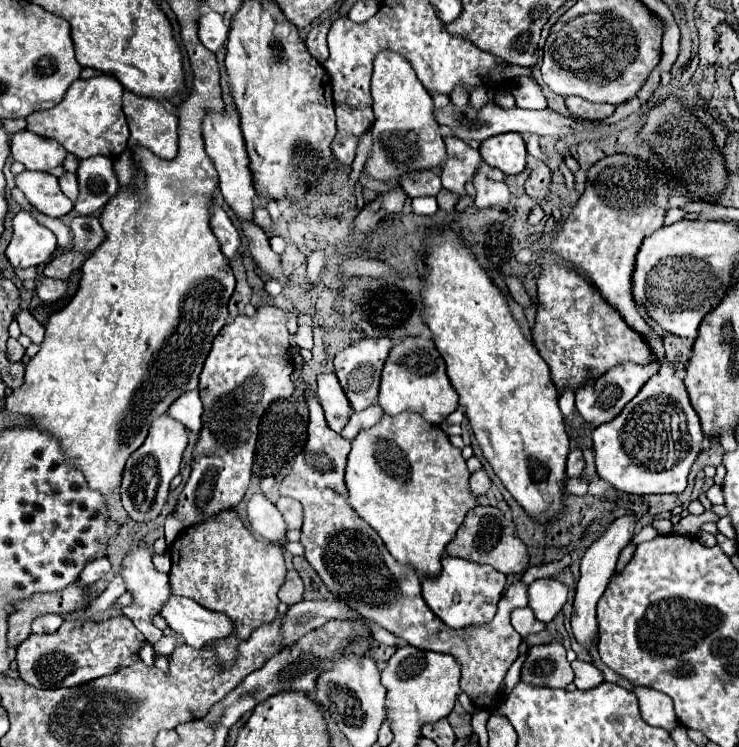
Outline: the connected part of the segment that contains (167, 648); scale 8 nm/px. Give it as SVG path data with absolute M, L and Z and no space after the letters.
M163 636L157 644L153 644L153 648L161 654L161 656L171 656L171 652L177 646L177 638L175 636Z

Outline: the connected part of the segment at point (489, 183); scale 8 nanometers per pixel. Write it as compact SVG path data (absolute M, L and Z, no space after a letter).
M477 170L473 176L473 186L477 190L475 194L475 206L477 208L489 208L489 206L507 206L509 204L509 188L505 182L489 180L483 170Z

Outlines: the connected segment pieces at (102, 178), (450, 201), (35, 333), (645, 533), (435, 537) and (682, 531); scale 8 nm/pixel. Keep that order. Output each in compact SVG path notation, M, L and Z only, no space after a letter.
M93 156L79 164L79 198L75 200L75 210L81 216L89 216L101 210L117 192L119 182L113 172L113 160L107 156Z
M441 190L437 194L437 204L439 204L441 210L453 210L455 204L457 204L457 200L459 200L459 196L453 194L453 192L447 192L447 190Z
M19 312L17 314L17 322L19 322L19 328L21 328L21 334L29 336L33 344L41 344L43 342L43 334L45 334L45 328L27 312Z
M649 524L649 526L643 526L643 528L635 534L633 542L635 542L635 544L641 544L641 542L653 540L653 538L657 538L657 536L659 536L659 532L655 530L655 526L653 526L653 524Z
M403 412L399 416L385 414L379 424L359 432L353 440L345 468L345 484L353 510L371 528L377 530L389 554L399 564L409 564L423 578L439 576L441 558L447 544L455 538L467 512L481 504L479 498L473 496L469 490L469 478L471 472L467 470L461 450L451 446L445 432L439 426L427 424L421 416L409 412Z
M705 512L701 516L693 516L693 514L687 514L685 518L681 518L681 522L677 526L673 526L671 534L679 534L679 536L697 536L701 524L705 522L717 522L719 516L713 514L713 512Z

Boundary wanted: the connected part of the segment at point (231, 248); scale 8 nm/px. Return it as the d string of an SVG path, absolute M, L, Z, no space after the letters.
M213 204L211 206L211 230L213 234L217 236L219 244L221 244L221 252L231 260L235 254L239 254L239 244L241 244L241 238L239 238L239 232L237 228L231 224L227 212Z

